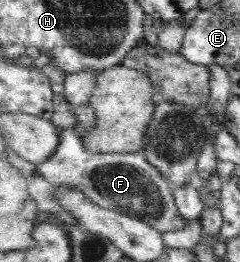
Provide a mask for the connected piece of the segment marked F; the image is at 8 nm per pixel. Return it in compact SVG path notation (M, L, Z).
M62 128L60 143L43 162L37 163L36 169L50 183L66 184L78 188L92 203L118 213L141 219L152 228L164 233L168 230L179 230L190 219L183 219L175 204L173 187L170 181L148 163L142 151L118 153L92 153L74 128Z

